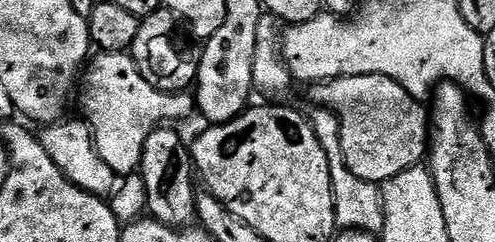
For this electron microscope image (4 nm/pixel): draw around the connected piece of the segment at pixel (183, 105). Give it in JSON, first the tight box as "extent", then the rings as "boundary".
{"extent":[80,53,196,177],"boundary":[[[126,53],[95,54],[85,68],[80,95],[81,91],[81,114],[90,124],[96,149],[100,157],[104,157],[108,169],[112,169],[118,177],[130,175],[133,171],[135,174],[141,168],[148,133],[156,127],[177,124],[177,119],[186,119],[196,111],[193,94],[171,93],[148,85],[133,58]]]}

